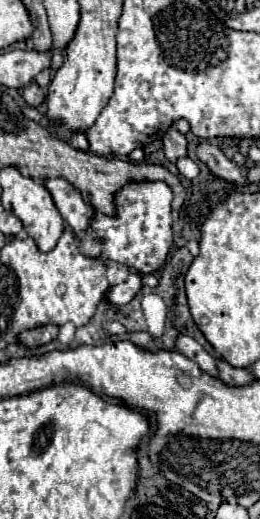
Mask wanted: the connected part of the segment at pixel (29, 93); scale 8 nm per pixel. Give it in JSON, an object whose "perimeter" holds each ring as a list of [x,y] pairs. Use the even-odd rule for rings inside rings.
{"perimeter":[[[32,82],[32,84],[24,86],[24,90],[22,90],[22,98],[24,98],[30,106],[38,108],[38,106],[44,102],[44,90],[42,90],[36,82]]]}

